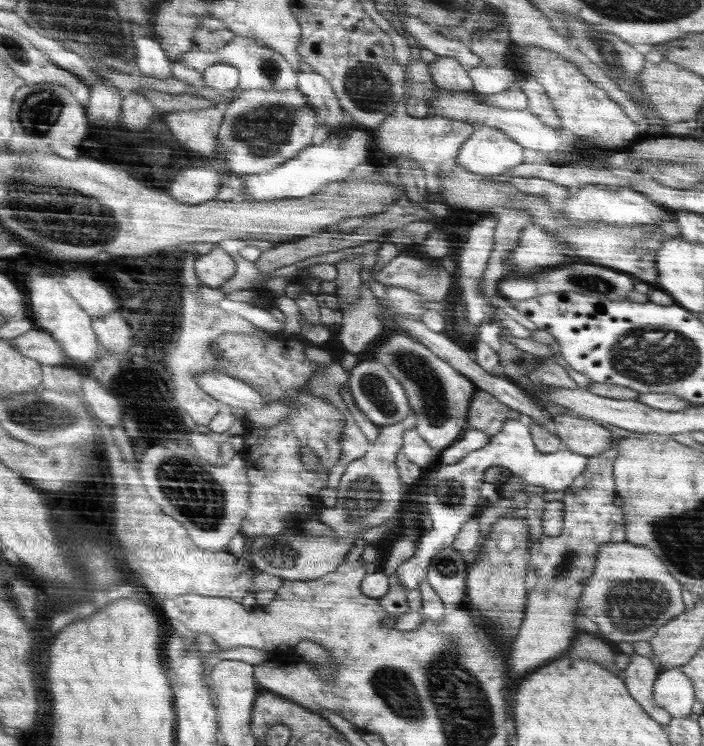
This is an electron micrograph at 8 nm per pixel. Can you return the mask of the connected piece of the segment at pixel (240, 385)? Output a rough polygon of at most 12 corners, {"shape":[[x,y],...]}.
{"shape":[[220,370],[195,381],[222,404],[260,410],[263,396]]}

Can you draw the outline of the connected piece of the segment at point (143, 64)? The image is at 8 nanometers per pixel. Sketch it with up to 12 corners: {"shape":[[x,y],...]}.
{"shape":[[134,26],[138,73],[166,80],[172,61]]}

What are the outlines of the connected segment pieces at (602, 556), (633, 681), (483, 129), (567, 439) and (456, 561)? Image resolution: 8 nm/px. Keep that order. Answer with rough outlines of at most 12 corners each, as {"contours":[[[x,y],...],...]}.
{"contours":[[[602,545],[581,614],[612,642],[650,642],[686,610],[651,548]],[[636,653],[624,669],[626,688],[668,729],[671,716],[658,706],[654,660]],[[479,125],[456,164],[482,176],[524,162],[524,149],[498,127]],[[575,415],[552,416],[571,451],[596,456],[611,447],[604,425]],[[451,545],[426,580],[444,604],[465,603],[470,564]]]}

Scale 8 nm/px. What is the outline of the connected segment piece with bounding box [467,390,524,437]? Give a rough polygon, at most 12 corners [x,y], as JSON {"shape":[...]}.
{"shape":[[479,390],[469,426],[493,437],[521,412]]}

